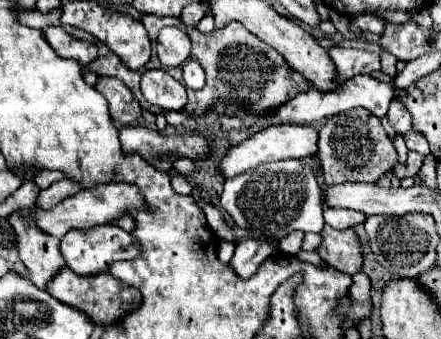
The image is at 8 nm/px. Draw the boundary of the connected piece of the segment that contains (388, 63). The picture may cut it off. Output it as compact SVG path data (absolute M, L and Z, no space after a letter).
M383 50L380 54L381 58L381 71L387 75L394 77L397 74L397 58L389 53L387 50Z

